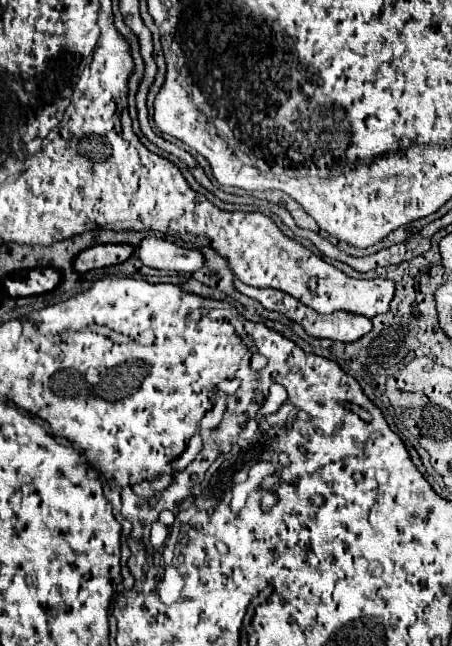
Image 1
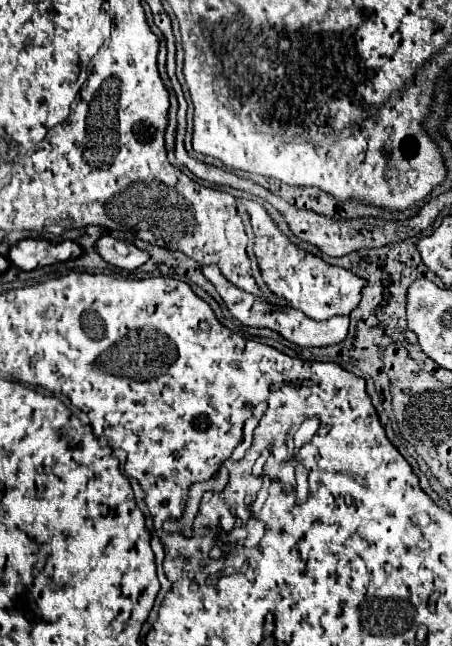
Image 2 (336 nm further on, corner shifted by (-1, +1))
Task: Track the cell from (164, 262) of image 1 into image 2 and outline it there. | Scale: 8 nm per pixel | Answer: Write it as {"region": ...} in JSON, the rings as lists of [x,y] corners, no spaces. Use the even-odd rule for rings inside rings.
{"region":[[[110,235],[100,237],[94,243],[94,249],[106,263],[120,267],[120,269],[128,269],[128,271],[138,269],[140,265],[144,265],[148,261],[148,253],[140,251],[136,245],[132,245],[128,241],[118,241]]]}

